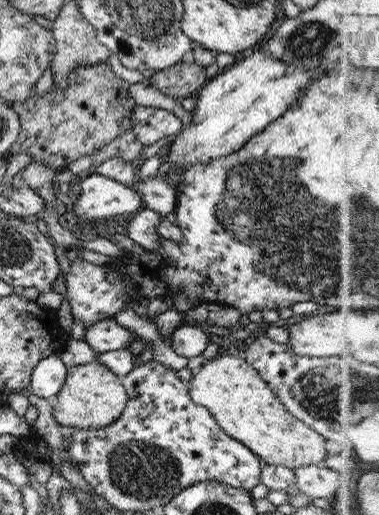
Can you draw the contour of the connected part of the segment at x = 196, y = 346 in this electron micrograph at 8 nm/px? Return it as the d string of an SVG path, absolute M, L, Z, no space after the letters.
M179 325L172 331L166 339L166 344L172 348L176 355L182 357L196 357L201 355L209 343L207 334L195 326Z

